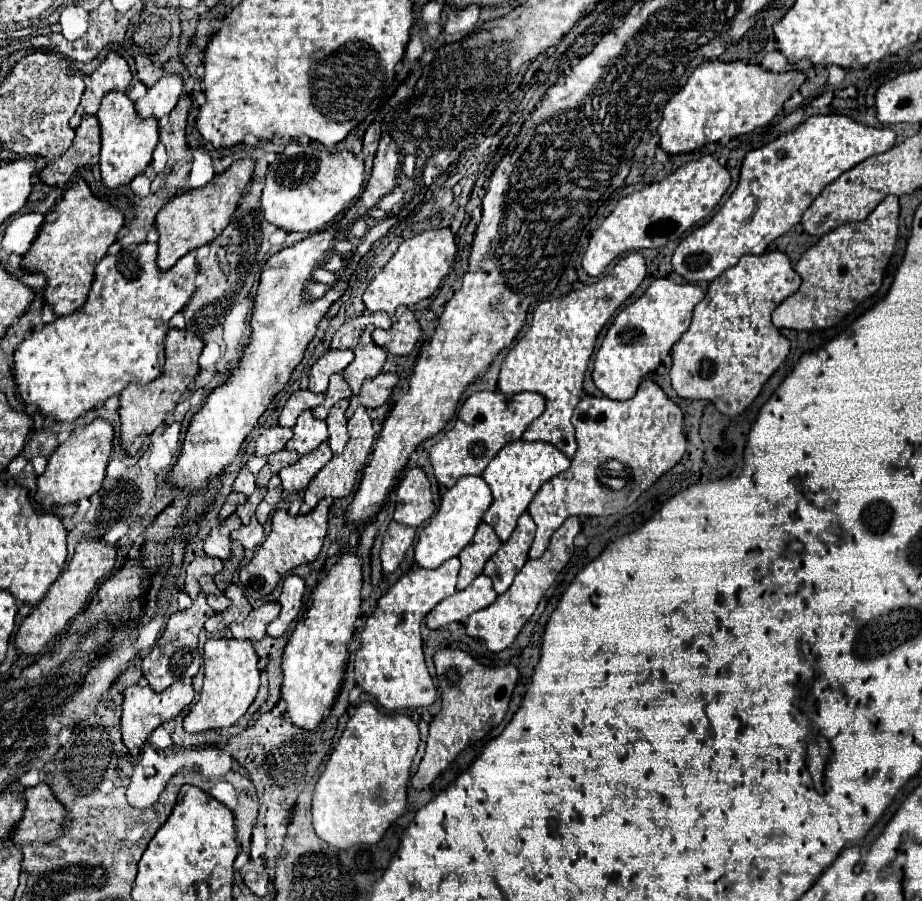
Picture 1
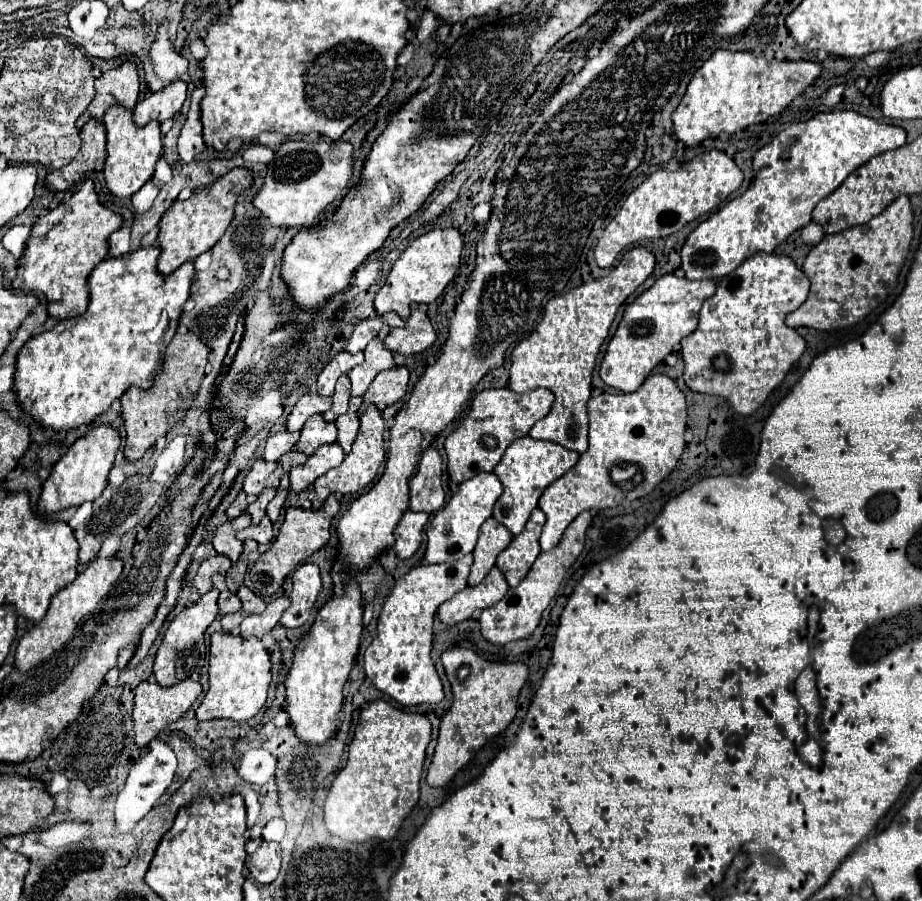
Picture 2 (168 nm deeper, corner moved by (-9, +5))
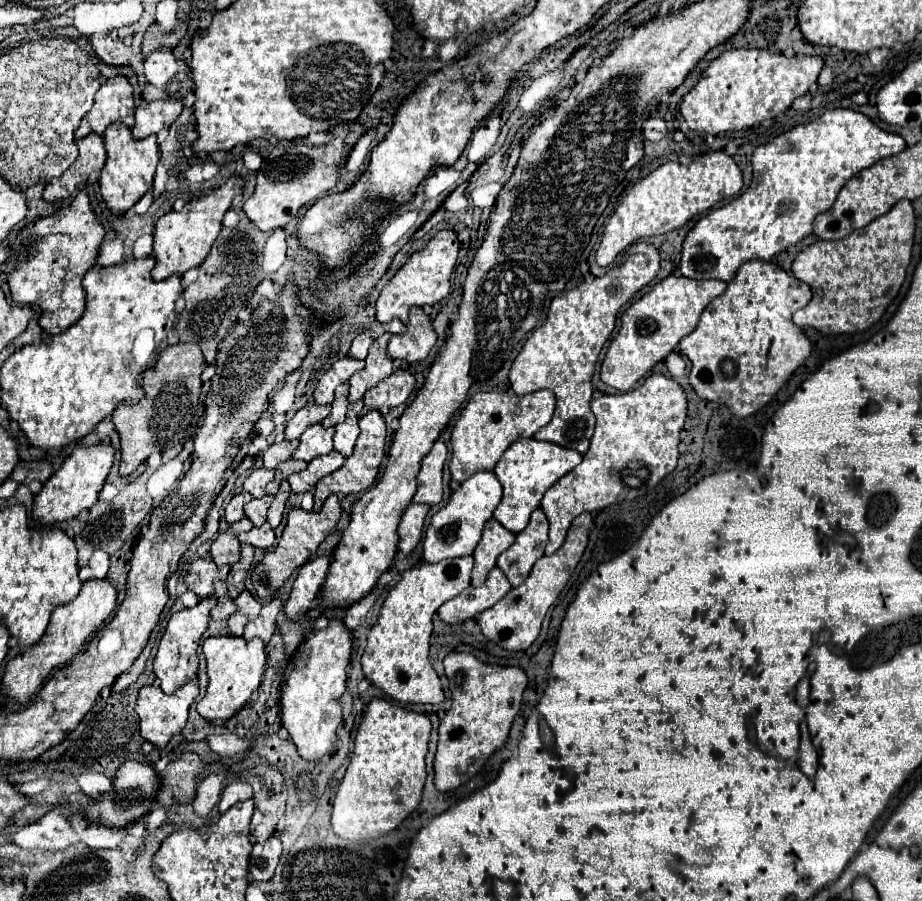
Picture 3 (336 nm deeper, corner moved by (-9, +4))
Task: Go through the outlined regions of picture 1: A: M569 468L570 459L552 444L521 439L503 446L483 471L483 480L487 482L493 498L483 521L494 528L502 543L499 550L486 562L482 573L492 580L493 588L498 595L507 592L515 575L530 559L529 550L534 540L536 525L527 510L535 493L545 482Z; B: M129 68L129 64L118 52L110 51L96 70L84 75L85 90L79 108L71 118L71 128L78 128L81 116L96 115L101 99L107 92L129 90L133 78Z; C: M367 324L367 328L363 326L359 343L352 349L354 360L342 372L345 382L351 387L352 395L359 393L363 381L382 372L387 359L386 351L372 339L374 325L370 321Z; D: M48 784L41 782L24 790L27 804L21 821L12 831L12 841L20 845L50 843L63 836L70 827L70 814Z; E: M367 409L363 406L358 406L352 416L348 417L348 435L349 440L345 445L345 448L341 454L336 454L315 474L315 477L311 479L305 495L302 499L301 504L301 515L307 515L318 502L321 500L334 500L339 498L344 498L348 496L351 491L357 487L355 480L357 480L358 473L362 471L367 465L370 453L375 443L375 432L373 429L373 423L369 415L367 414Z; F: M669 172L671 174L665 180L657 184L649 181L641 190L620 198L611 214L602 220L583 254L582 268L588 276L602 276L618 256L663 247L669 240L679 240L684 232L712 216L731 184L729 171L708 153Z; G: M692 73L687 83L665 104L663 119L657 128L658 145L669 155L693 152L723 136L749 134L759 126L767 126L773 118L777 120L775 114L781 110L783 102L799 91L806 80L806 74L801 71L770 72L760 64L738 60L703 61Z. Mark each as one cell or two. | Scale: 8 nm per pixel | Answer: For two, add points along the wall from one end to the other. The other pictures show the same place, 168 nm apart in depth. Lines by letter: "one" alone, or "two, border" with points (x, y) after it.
A: two, border (526, 511), (517, 519), (514, 530), (509, 537), (502, 542)
B: one
C: one
D: one
E: one
F: one
G: one

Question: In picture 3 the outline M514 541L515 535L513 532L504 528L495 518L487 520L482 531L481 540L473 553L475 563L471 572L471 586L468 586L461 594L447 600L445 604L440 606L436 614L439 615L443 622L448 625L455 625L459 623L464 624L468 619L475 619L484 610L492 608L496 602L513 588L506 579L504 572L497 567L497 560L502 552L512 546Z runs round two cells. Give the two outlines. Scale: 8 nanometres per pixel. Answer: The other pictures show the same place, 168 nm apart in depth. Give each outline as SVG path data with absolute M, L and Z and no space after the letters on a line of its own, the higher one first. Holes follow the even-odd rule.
M490 518L484 525L481 540L473 553L475 560L471 572L471 585L482 586L490 573L497 566L497 560L502 552L508 550L515 541L515 535L495 518Z
M494 566L482 586L468 586L461 594L442 604L436 614L448 625L464 624L492 608L511 588L504 572Z

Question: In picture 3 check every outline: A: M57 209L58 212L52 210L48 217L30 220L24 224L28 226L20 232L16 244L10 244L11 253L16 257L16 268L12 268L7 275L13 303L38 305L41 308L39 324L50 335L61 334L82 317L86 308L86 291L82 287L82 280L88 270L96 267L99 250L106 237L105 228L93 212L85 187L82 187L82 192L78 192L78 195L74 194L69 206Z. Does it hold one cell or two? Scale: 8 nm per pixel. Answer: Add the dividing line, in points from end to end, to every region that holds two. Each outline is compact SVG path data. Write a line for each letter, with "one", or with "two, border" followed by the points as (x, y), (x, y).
A: one

